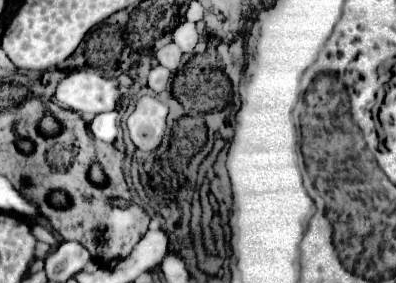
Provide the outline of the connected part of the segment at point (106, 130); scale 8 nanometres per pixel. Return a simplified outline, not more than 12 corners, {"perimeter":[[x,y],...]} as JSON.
{"perimeter":[[118,111],[96,115],[88,129],[98,141],[114,145],[120,133]]}

